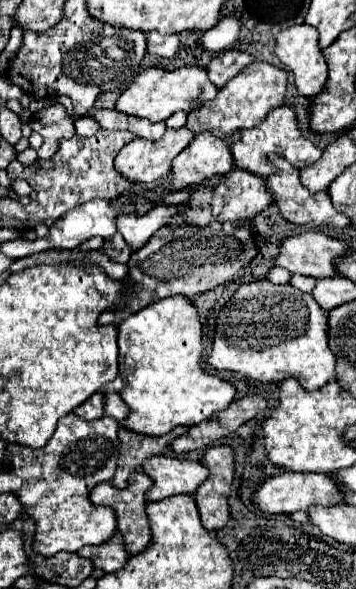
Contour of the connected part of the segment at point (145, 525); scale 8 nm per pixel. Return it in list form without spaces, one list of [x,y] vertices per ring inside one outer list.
[[[139,469],[139,471],[135,471],[135,475],[131,475],[127,489],[117,489],[111,483],[101,483],[91,493],[91,501],[95,505],[109,505],[115,511],[115,515],[117,515],[117,529],[123,535],[123,539],[127,543],[127,551],[131,555],[141,553],[143,549],[147,549],[151,545],[151,539],[153,539],[151,529],[149,529],[149,521],[147,521],[147,515],[145,515],[145,507],[147,507],[145,493],[147,493],[147,487],[151,487],[151,485],[153,485],[153,481],[147,479],[145,471]]]

